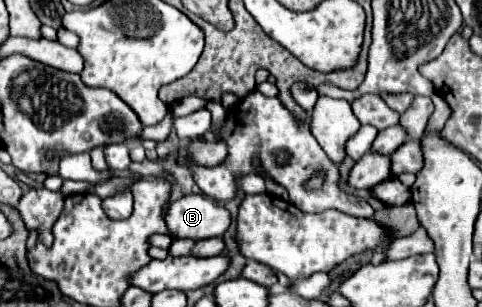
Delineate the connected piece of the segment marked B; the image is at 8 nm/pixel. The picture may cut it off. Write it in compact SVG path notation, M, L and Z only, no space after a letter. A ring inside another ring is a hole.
M182 196L178 202L170 204L164 220L174 240L204 240L222 236L230 226L228 210L216 200L204 196Z

